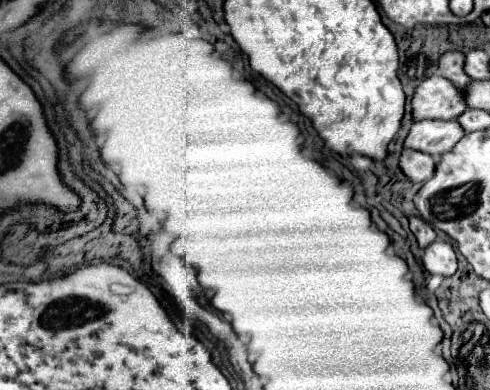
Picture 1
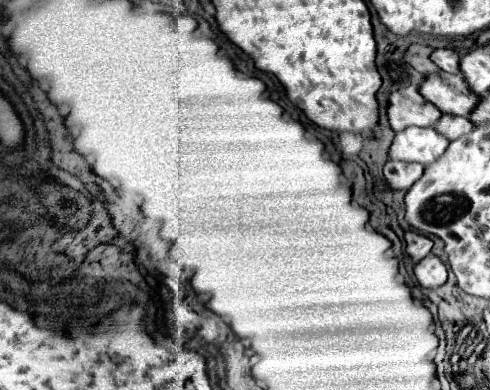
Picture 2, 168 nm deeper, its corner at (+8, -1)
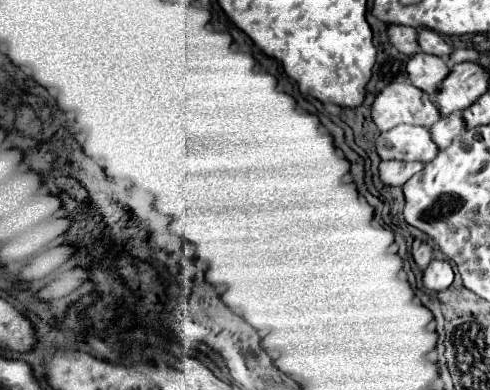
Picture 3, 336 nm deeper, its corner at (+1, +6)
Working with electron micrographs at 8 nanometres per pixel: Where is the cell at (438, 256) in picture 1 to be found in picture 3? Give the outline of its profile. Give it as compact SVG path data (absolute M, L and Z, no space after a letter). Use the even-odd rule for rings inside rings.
M433 259L423 271L423 285L429 291L443 291L453 283L453 269L447 261Z

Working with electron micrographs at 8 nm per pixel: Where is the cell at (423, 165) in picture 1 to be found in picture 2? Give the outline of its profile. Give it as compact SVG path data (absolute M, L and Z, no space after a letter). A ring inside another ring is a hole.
M388 160L384 164L384 178L392 190L408 190L424 172L420 164L404 164Z

